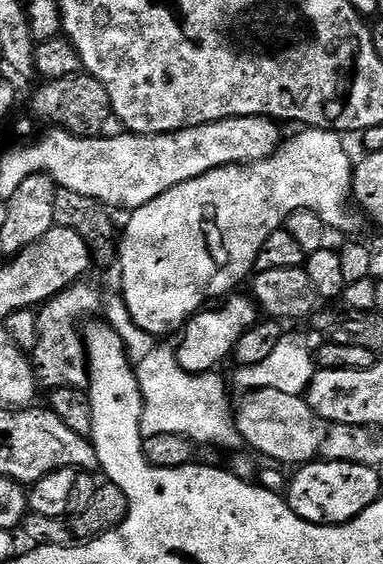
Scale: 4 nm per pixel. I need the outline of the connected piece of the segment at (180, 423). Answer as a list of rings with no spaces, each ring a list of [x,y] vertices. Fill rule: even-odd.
[[[158,344],[145,360],[137,363],[139,388],[143,393],[141,430],[150,435],[182,435],[188,441],[215,449],[236,450],[245,447],[238,432],[233,407],[230,408],[228,390],[217,371],[192,374],[177,360],[175,347]]]

